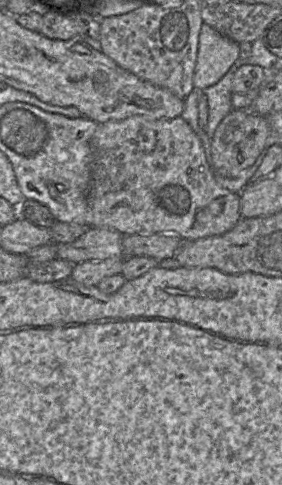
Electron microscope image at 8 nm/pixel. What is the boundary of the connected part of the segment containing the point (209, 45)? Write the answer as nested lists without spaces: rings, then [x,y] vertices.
[[[202,23],[193,84],[205,89],[217,83],[239,58],[239,45]]]

